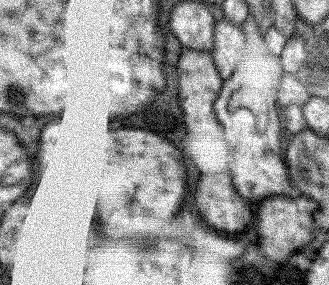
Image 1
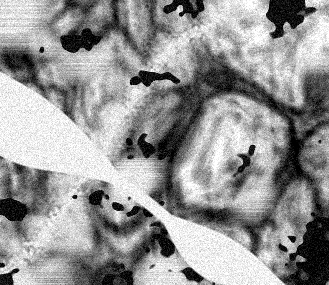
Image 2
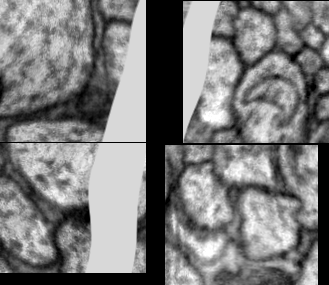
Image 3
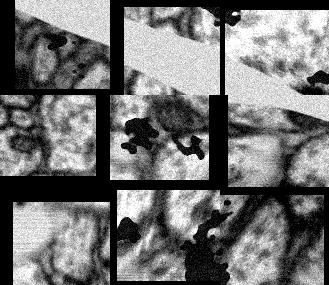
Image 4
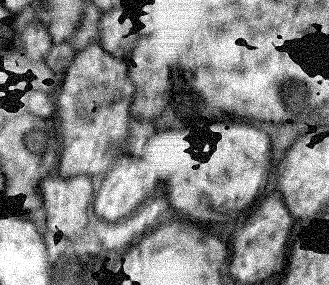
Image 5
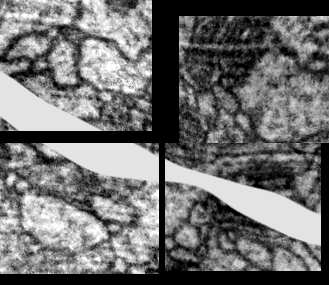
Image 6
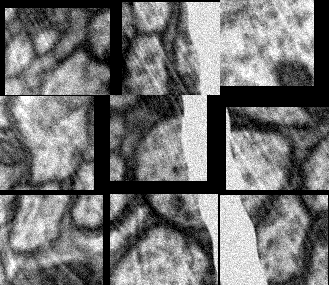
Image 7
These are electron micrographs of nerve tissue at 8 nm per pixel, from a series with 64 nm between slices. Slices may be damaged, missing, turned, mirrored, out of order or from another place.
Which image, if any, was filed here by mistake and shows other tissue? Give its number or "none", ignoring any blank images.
6

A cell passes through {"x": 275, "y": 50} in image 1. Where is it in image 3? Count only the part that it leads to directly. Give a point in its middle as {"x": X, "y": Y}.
{"x": 312, "y": 37}

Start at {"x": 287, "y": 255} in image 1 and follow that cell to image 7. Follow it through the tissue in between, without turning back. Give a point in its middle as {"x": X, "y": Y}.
{"x": 37, "y": 215}

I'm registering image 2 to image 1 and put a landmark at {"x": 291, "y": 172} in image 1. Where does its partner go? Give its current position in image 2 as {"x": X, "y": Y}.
{"x": 39, "y": 183}

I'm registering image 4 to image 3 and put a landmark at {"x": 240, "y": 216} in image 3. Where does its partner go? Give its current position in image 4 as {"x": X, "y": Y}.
{"x": 94, "y": 251}

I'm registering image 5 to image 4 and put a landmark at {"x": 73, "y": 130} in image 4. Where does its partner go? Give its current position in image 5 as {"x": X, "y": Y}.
{"x": 96, "y": 125}

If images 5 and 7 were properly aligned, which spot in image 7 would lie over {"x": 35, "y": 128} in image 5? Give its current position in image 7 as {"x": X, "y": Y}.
{"x": 0, "y": 140}

